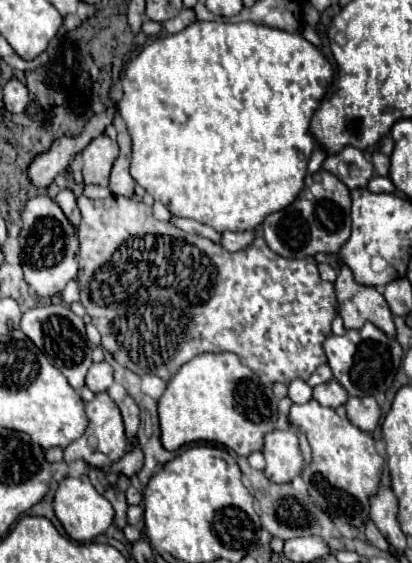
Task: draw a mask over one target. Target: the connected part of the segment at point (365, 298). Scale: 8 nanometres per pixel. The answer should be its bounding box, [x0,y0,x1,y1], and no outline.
[334,266,396,336]

